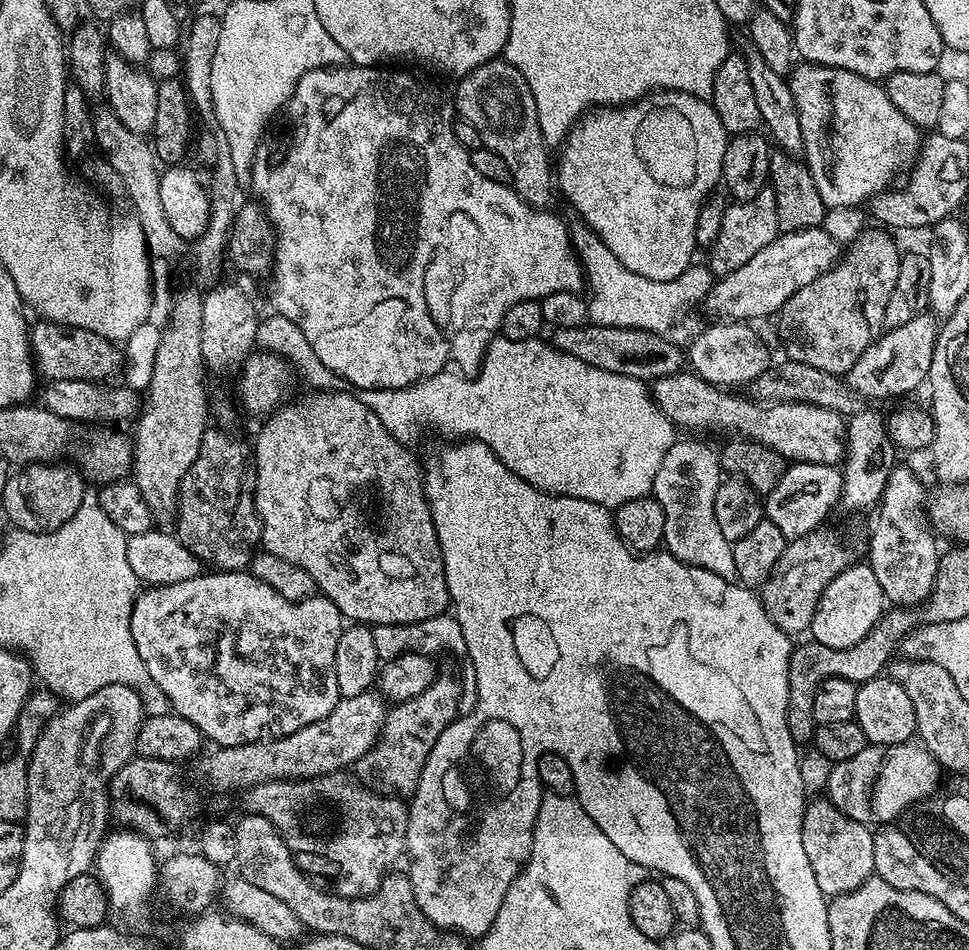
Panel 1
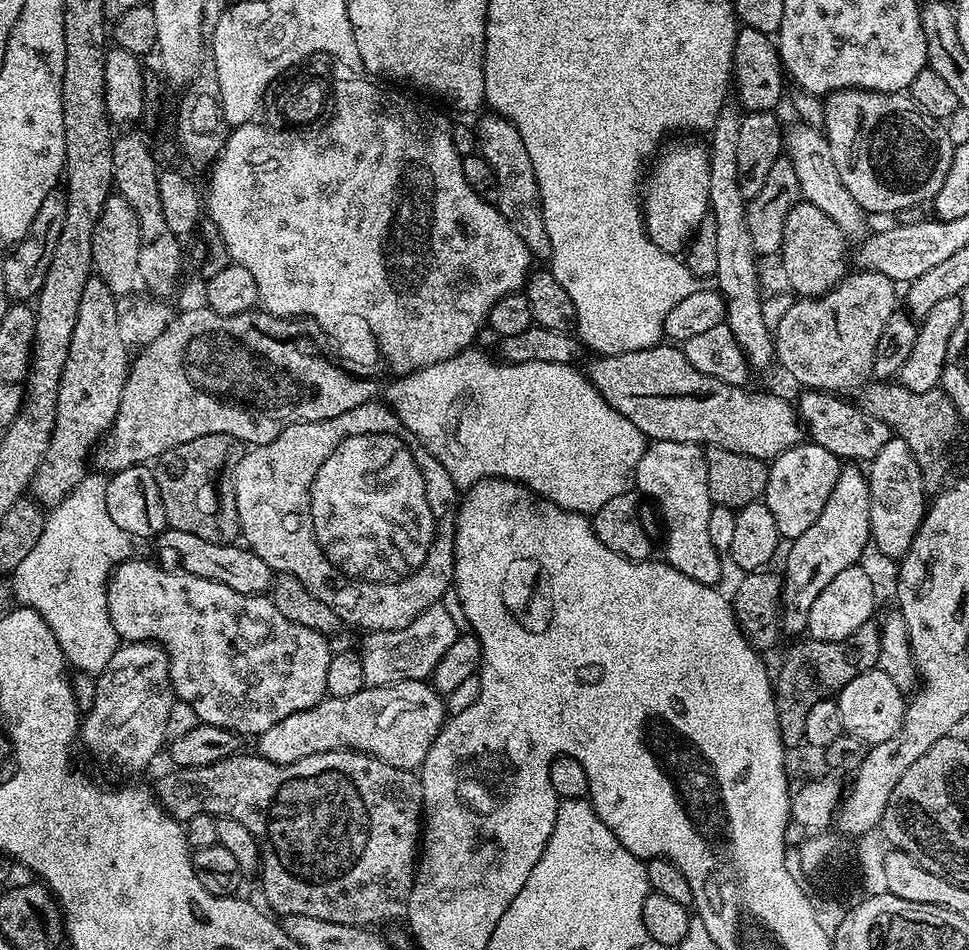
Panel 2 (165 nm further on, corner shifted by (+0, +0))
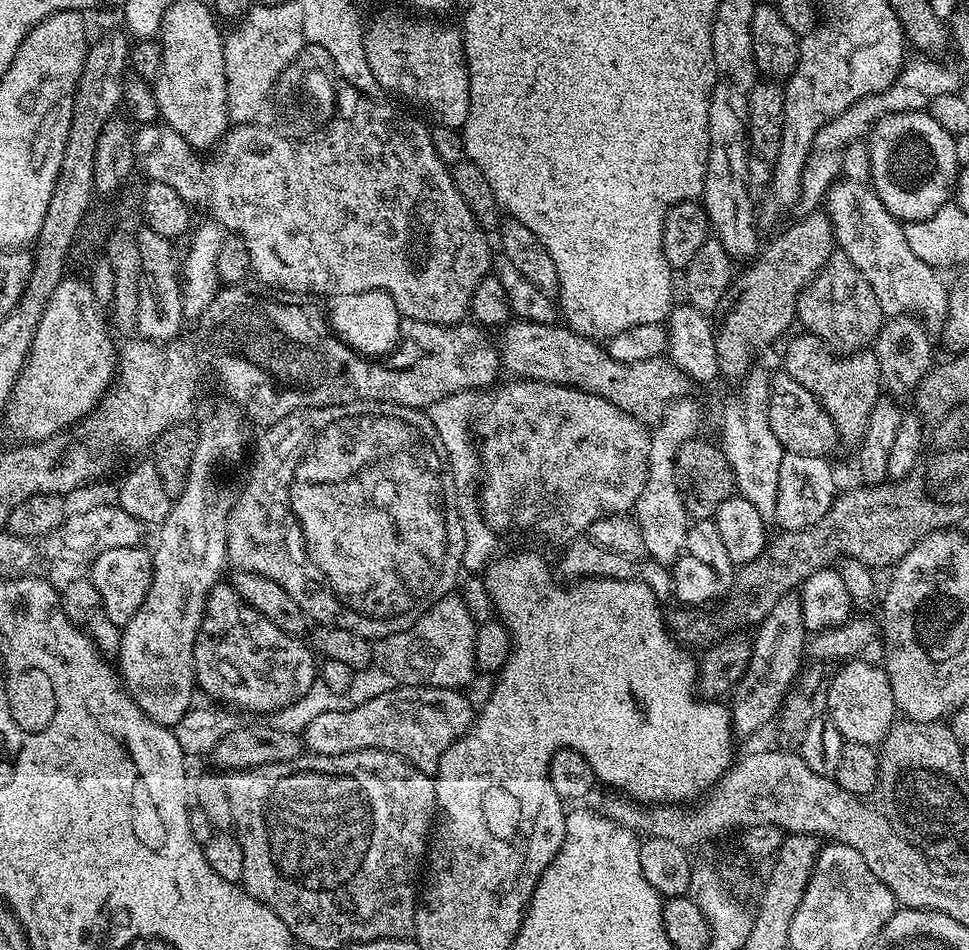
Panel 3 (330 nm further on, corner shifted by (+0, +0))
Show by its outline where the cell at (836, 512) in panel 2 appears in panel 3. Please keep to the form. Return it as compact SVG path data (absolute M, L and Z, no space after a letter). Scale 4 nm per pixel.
M796 592L782 594L782 598L778 598L778 602L774 602L770 614L766 614L764 621L755 629L751 642L750 666L746 666L746 674L742 674L742 678L730 696L730 701L732 700L732 704L730 703L732 727L737 737L752 736L759 728L764 728L767 724L769 727L775 721L776 714L779 712L790 686L802 671L802 663L800 664L800 662L803 659L805 661L806 658L806 629L802 622L802 602Z

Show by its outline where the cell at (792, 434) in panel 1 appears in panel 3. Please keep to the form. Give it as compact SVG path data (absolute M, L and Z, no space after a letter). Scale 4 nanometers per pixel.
M513 319L499 329L498 336L500 336L500 340L498 339L500 362L505 373L512 372L508 374L521 380L550 382L586 390L590 394L598 394L598 398L606 398L606 402L614 402L614 406L626 410L628 414L641 420L645 426L659 424L674 401L685 399L684 387L689 387L690 384L688 375L663 355L650 358L649 361L618 362L595 339L579 336L572 328L561 326L559 323L539 324Z

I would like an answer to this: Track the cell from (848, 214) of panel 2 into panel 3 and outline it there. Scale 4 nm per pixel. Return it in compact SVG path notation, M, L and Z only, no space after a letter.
M845 178L837 179L828 189L826 211L836 235L839 251L844 252L846 258L850 258L854 266L858 266L862 278L870 282L870 290L874 290L885 317L915 316L924 321L929 333L939 333L943 329L944 319L948 317L948 289L945 281L940 281L941 273L937 269L922 262L922 258L918 258L918 254L910 250L910 242L906 242L904 224L892 216L890 210L886 210L886 206L882 206L875 190L867 183Z

